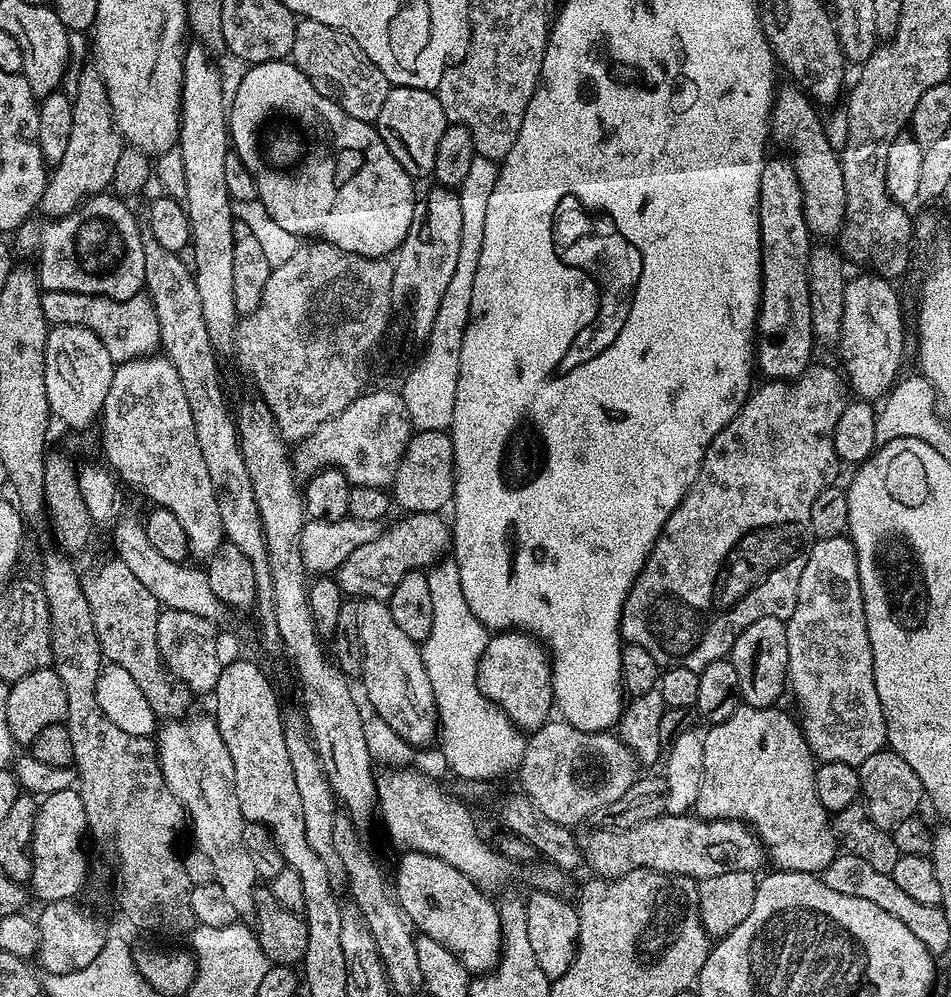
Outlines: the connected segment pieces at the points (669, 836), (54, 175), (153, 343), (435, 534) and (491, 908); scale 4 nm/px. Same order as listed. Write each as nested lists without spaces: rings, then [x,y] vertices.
[[[692,814],[683,816],[655,816],[638,822],[629,828],[617,830],[615,827],[596,828],[582,836],[582,860],[593,868],[597,877],[613,880],[630,870],[652,868],[655,872],[671,876],[688,876],[691,880],[701,881],[714,878],[718,874],[735,872],[759,873],[759,868],[766,864],[766,849],[763,840],[739,820],[702,820]]]
[[[88,66],[81,70],[72,96],[72,109],[74,118],[70,122],[70,142],[62,158],[51,169],[48,185],[40,199],[39,211],[45,212],[48,218],[70,214],[88,197],[101,195],[107,189],[104,187],[112,184],[118,154],[122,154],[126,146],[124,137],[116,129],[110,98],[96,67]]]
[[[66,290],[41,291],[42,314],[49,325],[69,324],[90,330],[106,346],[114,362],[137,360],[139,356],[155,353],[160,348],[158,318],[147,295],[141,294],[129,300],[111,300],[105,296],[78,294]]]
[[[427,510],[412,512],[401,518],[390,528],[385,527],[374,542],[366,542],[366,546],[358,546],[342,566],[335,569],[334,579],[345,597],[361,596],[364,600],[391,601],[396,587],[411,572],[427,570],[432,565],[449,555],[452,547],[452,529],[443,515]]]
[[[405,851],[396,868],[394,899],[423,935],[442,942],[446,950],[459,956],[469,973],[493,971],[500,958],[500,910],[466,874],[454,870],[441,858]]]

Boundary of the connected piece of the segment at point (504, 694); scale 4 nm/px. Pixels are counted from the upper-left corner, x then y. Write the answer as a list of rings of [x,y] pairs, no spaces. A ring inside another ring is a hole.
[[[500,630],[489,635],[478,662],[478,690],[490,698],[525,734],[539,730],[554,712],[552,662],[548,649],[534,636],[519,630]]]

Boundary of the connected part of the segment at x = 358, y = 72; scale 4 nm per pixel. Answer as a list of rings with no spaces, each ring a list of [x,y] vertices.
[[[301,19],[296,26],[290,60],[314,82],[318,94],[330,98],[354,118],[375,121],[378,110],[382,110],[382,102],[386,102],[390,87],[386,74],[368,61],[366,54],[345,32],[322,26],[322,22]]]

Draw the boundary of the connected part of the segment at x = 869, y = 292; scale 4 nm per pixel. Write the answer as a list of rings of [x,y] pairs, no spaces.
[[[871,274],[856,275],[860,276],[851,277],[846,286],[846,306],[842,310],[838,347],[844,359],[843,371],[851,391],[859,399],[876,402],[896,384],[901,375],[900,363],[904,360],[904,312],[892,289],[891,279]]]

